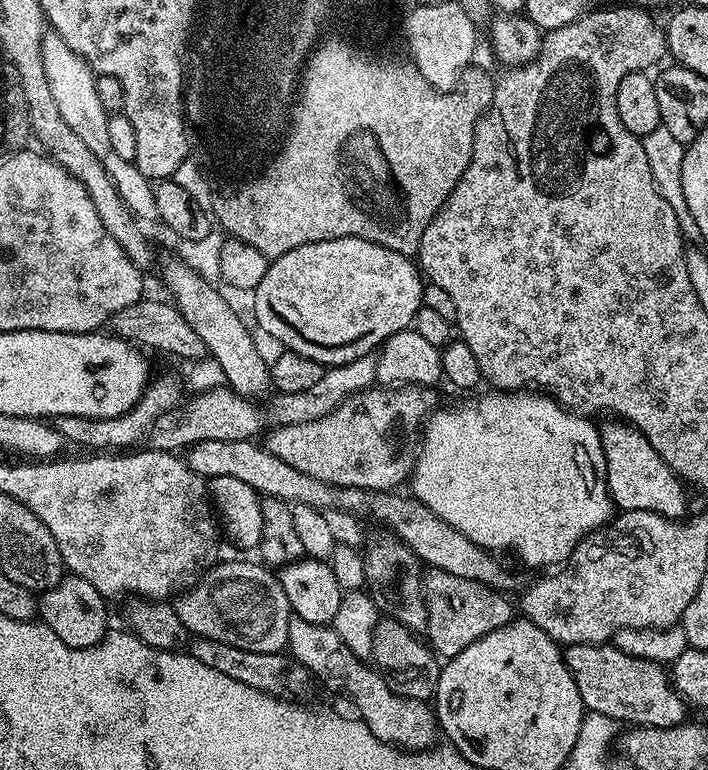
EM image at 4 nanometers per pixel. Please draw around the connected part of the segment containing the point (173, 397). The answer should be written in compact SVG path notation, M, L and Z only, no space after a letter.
M160 376L157 380L155 377L144 389L139 402L126 414L116 416L112 420L83 420L81 416L58 416L55 417L54 426L69 445L77 444L80 448L88 448L84 450L128 450L139 445L136 443L140 439L143 441L159 419L171 413L181 403L179 400L180 384L174 377Z

